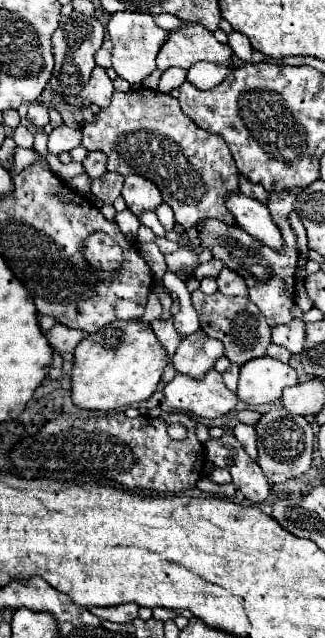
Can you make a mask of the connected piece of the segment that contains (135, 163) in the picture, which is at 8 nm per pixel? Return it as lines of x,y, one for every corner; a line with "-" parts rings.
133,89
127,93
115,91
111,105
95,115
93,123
83,127
81,145
87,151
101,151
107,155
107,171
125,175
141,175
153,181
183,229
191,229
201,219
223,219
233,225
235,219
223,203
223,195
239,191
237,167
231,159
229,147
219,135
197,127
183,115
175,97
151,91

